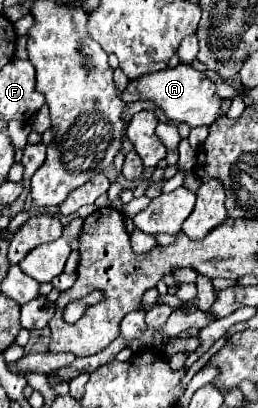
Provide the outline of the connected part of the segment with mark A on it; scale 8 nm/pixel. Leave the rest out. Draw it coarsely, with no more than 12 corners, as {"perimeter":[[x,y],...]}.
{"perimeter":[[167,67],[131,81],[125,103],[151,99],[167,119],[209,127],[221,97],[205,73]]}

